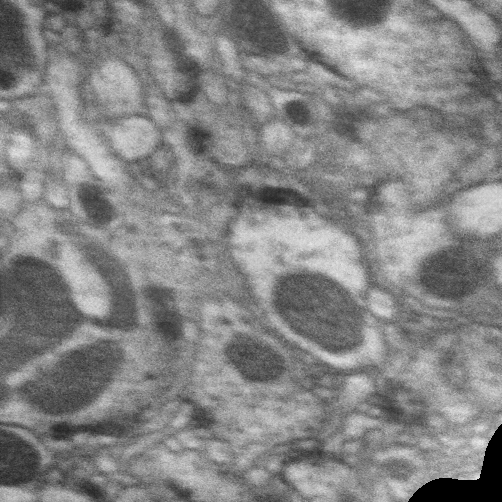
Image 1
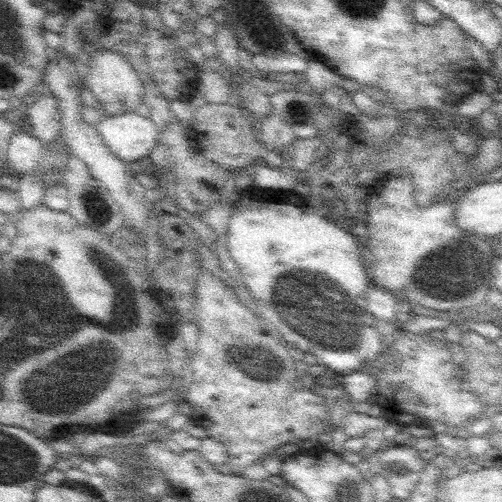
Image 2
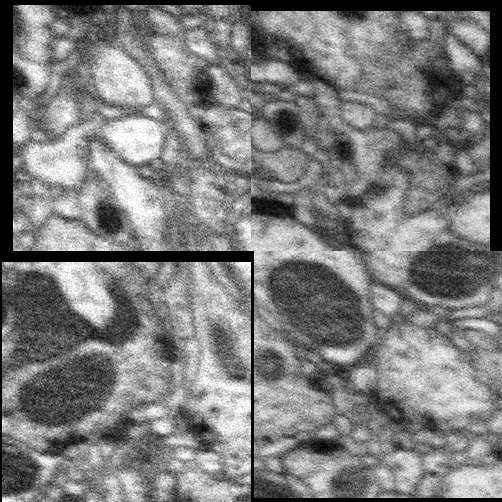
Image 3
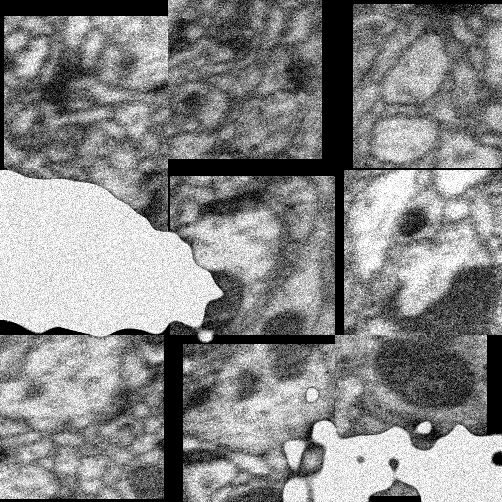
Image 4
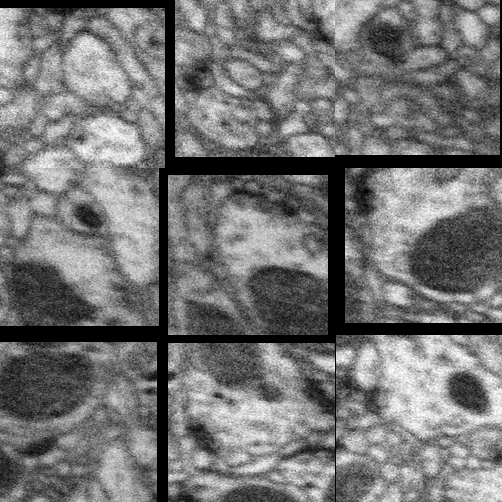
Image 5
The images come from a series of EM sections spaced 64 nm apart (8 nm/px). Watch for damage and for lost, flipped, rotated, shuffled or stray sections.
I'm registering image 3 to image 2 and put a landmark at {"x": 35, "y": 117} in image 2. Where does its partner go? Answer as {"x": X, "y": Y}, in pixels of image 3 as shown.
{"x": 47, "y": 121}

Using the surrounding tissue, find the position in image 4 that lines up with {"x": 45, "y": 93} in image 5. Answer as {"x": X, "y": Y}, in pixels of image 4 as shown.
{"x": 470, "y": 90}

